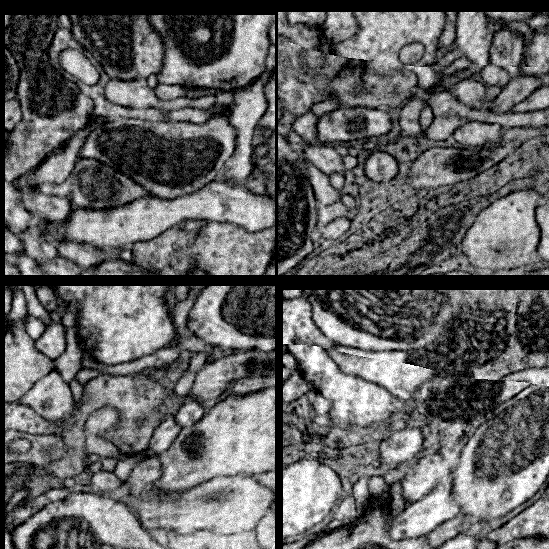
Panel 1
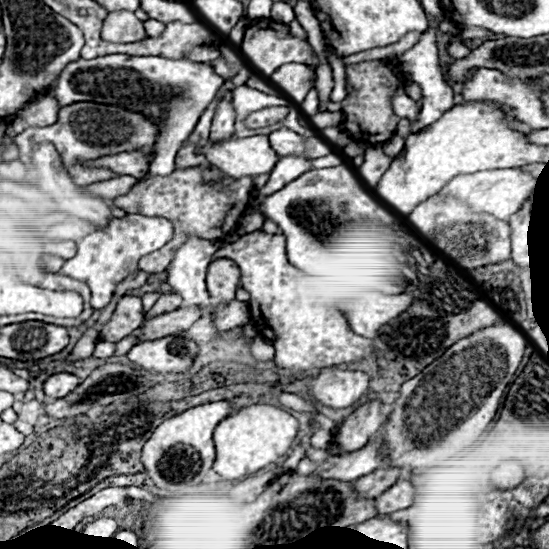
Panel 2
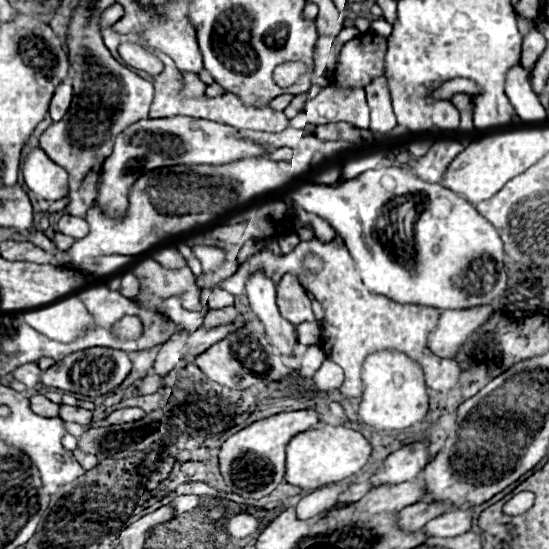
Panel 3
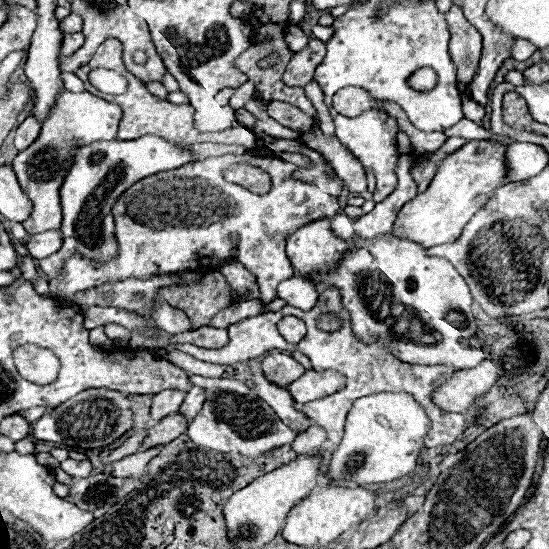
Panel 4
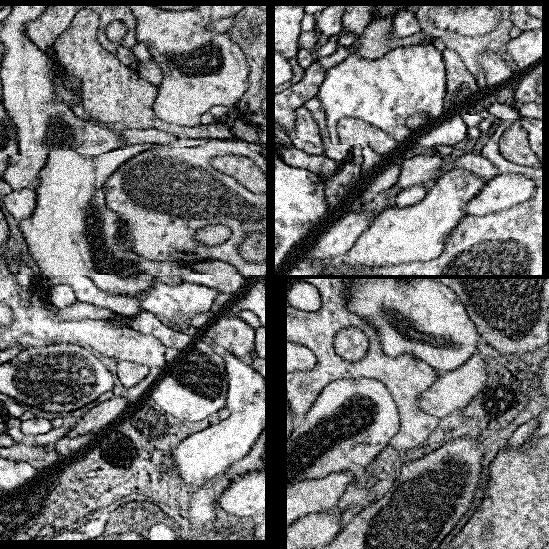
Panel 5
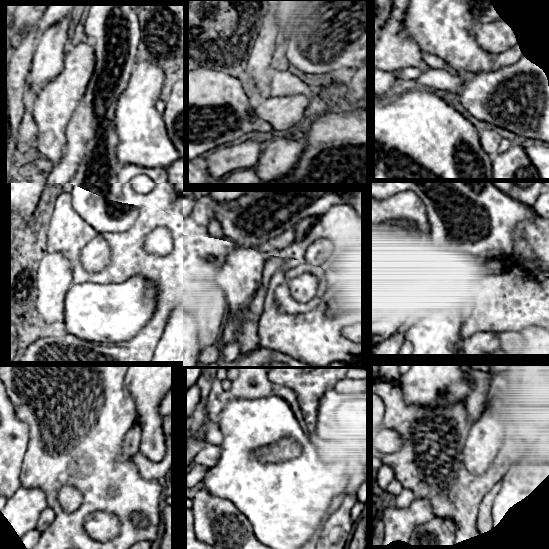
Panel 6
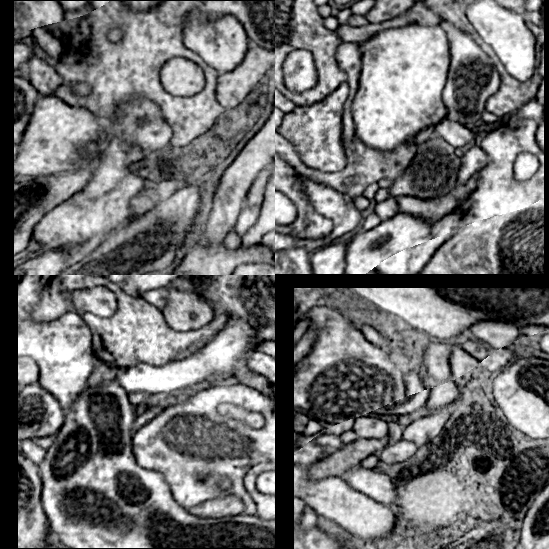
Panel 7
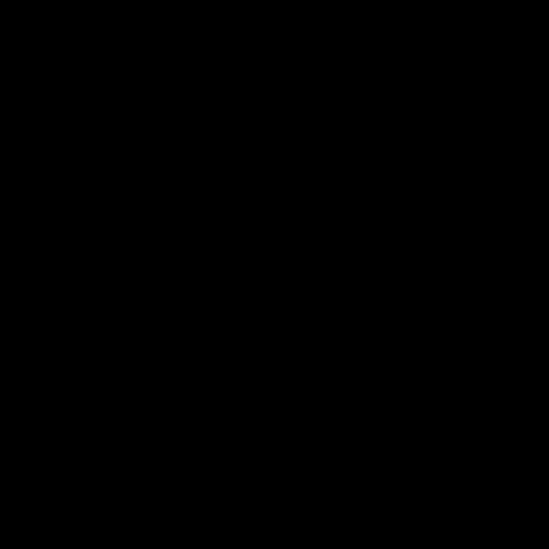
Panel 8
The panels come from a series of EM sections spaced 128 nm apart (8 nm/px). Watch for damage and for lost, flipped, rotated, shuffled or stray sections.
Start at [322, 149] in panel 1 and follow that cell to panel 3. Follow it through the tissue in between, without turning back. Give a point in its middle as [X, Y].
[74, 414]

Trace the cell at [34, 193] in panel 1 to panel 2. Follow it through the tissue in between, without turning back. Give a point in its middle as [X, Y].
[53, 180]

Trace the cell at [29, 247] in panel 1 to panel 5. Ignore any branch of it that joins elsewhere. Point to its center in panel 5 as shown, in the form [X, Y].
[20, 204]

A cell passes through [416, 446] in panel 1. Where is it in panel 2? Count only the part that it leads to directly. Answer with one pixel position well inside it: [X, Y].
[337, 389]

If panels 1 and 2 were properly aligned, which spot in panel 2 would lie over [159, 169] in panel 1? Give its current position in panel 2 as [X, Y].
[148, 107]

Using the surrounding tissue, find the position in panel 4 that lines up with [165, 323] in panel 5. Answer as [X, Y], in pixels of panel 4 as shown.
[194, 350]

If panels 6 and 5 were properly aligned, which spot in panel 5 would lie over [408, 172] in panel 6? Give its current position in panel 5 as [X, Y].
[101, 228]

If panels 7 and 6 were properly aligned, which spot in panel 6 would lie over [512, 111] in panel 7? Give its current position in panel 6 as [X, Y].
[155, 521]

